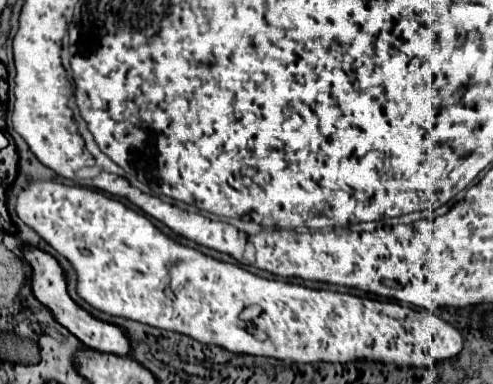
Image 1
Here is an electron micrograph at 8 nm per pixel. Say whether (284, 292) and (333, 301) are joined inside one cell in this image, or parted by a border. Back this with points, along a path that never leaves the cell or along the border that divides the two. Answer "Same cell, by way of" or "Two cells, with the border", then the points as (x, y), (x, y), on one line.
Same cell, by way of (319, 300), (325, 305)

